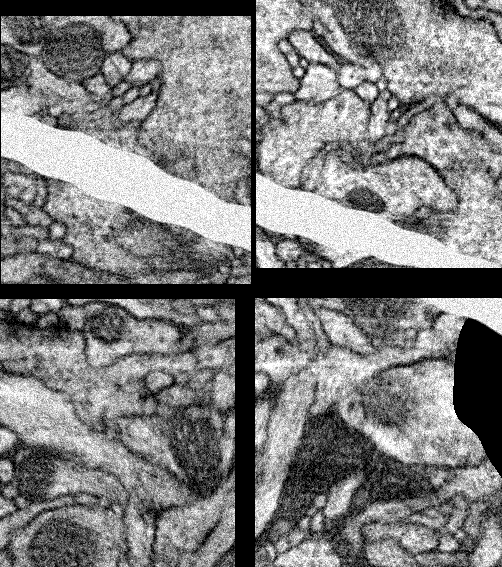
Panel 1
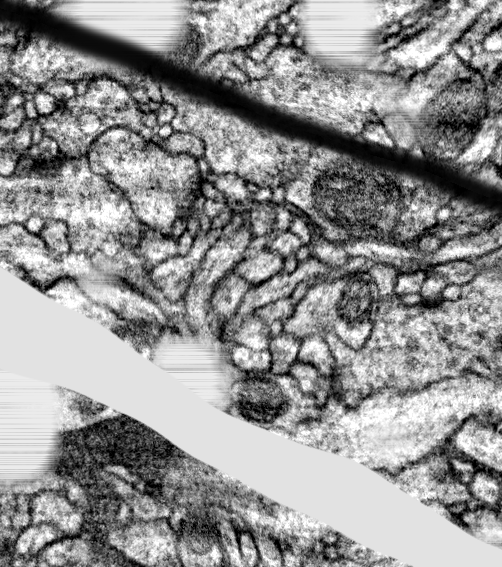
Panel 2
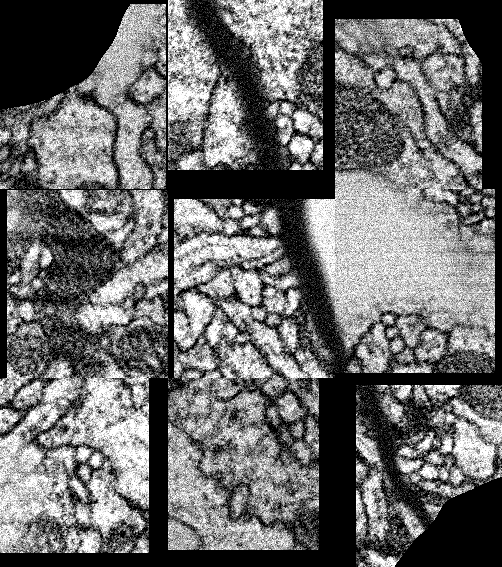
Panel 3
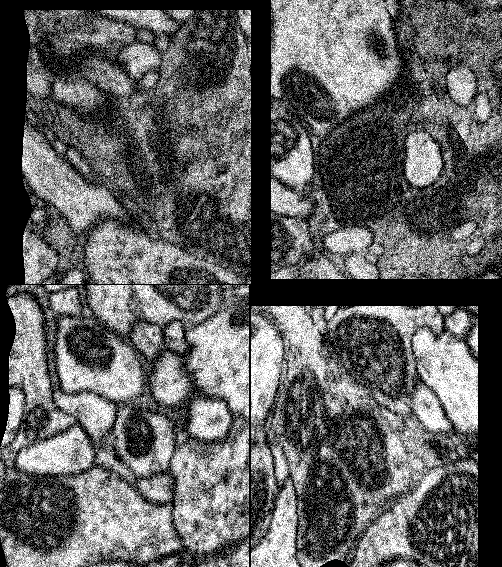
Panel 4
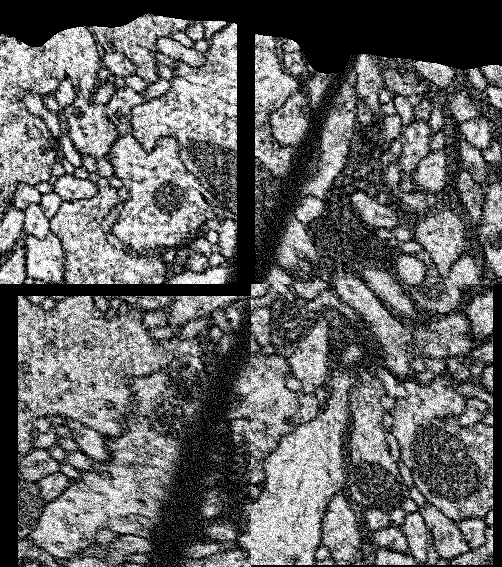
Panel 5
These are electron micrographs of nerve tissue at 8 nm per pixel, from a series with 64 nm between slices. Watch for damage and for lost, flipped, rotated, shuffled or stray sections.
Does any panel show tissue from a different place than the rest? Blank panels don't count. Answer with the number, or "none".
4

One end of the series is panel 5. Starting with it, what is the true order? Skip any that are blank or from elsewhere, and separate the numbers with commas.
5, 1, 3, 2

